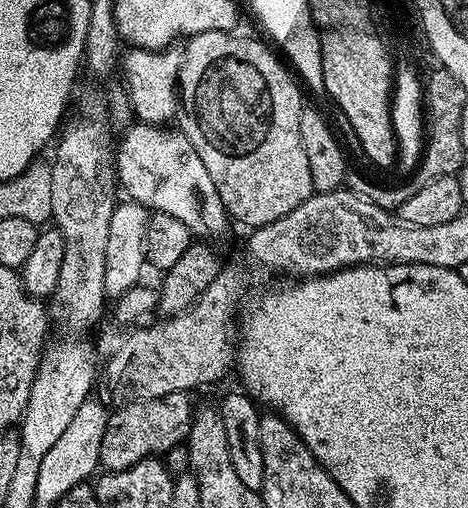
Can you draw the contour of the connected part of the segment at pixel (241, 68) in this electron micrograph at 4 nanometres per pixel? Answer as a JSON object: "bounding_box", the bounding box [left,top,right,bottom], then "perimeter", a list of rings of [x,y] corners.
{"bounding_box":[176,29,315,230],"perimeter":[[[212,29],[196,33],[185,41],[186,48],[181,49],[182,61],[178,71],[180,111],[176,124],[188,142],[192,142],[196,154],[200,154],[200,162],[204,162],[204,170],[208,170],[212,177],[227,217],[231,221],[239,220],[247,224],[247,229],[253,230],[276,222],[276,218],[284,218],[284,214],[292,214],[292,210],[313,196],[315,190],[312,173],[308,170],[308,158],[300,142],[303,89],[283,57],[269,43],[261,44],[250,36],[238,35],[233,31]]]}

